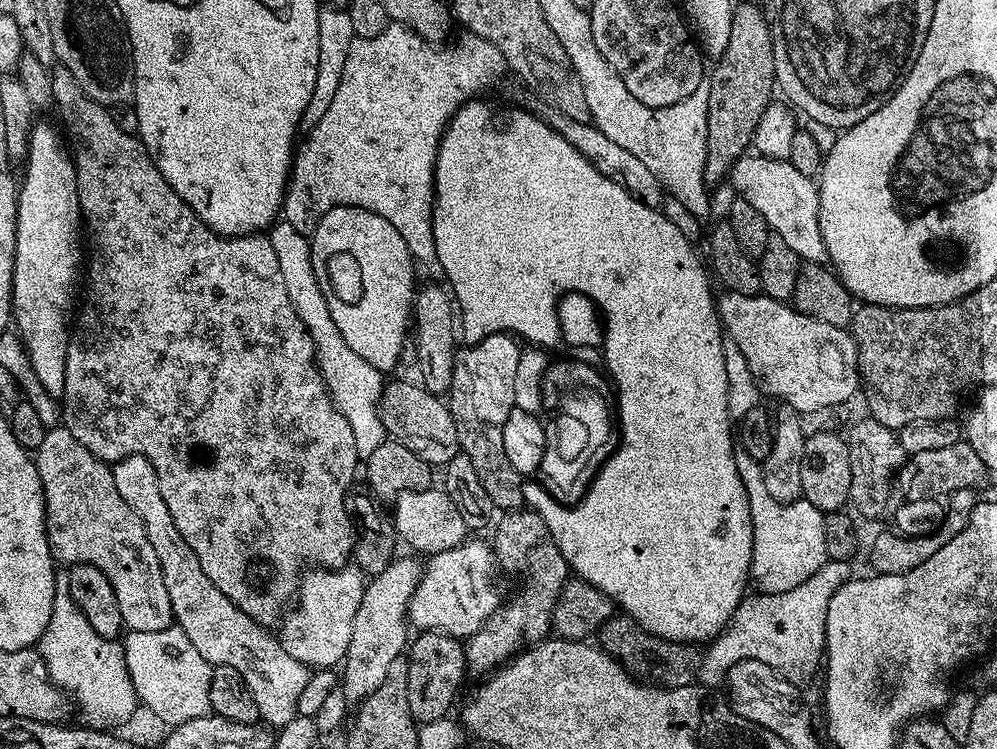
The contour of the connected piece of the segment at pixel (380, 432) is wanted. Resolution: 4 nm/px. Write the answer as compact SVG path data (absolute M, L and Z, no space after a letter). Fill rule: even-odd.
M283 222L272 225L267 233L269 242L274 246L274 255L278 258L278 266L282 269L282 279L286 285L286 294L298 314L302 318L302 326L310 334L316 351L316 367L320 369L320 377L328 387L332 404L346 418L350 430L354 432L356 455L361 461L368 460L378 446L386 438L382 418L380 417L380 394L384 389L385 377L366 358L354 354L350 346L346 346L346 338L338 334L338 326L334 326L334 318L330 318L330 306L326 306L326 298L322 294L322 286L318 286L318 278L312 265L312 245L309 237L304 236L294 226Z

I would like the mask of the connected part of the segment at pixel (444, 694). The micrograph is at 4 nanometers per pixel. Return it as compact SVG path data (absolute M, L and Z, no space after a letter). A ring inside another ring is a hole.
M421 631L420 636L411 641L406 652L408 665L408 685L406 686L406 702L410 702L413 721L441 719L442 714L448 714L456 695L460 692L460 682L466 677L466 665L464 662L464 646L457 637L447 636L444 632Z

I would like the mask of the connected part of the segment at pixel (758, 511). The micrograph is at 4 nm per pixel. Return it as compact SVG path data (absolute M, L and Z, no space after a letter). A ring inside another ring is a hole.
M807 502L752 505L751 524L754 546L749 575L759 591L786 593L794 590L828 561L824 516Z

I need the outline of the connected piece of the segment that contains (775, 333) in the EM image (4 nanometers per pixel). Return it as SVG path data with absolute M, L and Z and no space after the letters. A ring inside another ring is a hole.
M721 293L718 311L723 331L736 343L735 351L746 358L761 393L769 392L776 402L808 414L844 404L861 391L858 350L848 328L818 322L818 318L797 312L791 303L763 294Z

